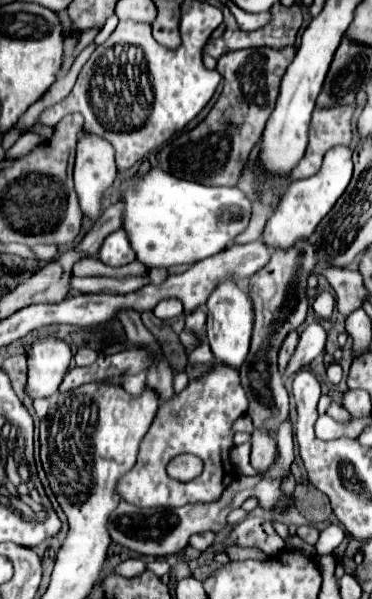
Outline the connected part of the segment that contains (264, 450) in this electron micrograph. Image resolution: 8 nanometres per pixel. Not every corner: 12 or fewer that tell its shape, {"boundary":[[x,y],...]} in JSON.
{"boundary":[[253,431],[251,465],[263,473],[275,459],[275,439]]}

